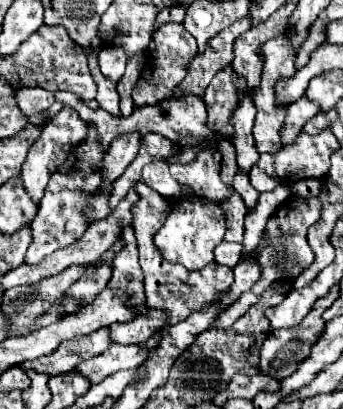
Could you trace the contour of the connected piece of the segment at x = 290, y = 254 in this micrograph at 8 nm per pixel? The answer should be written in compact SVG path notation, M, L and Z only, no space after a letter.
M291 196L281 208L277 208L273 212L273 216L269 218L267 226L265 226L265 234L269 236L269 246L257 250L257 262L261 262L261 278L257 280L257 284L247 290L245 294L241 294L239 300L235 300L231 306L227 306L225 310L221 310L221 314L217 314L215 322L211 324L211 328L229 328L237 318L241 318L253 304L259 302L261 294L269 288L273 288L275 284L289 284L289 280L297 278L303 270L309 268L309 264L313 262L313 250L307 244L307 230L309 226L313 226L321 216L321 198L299 198L299 196Z

